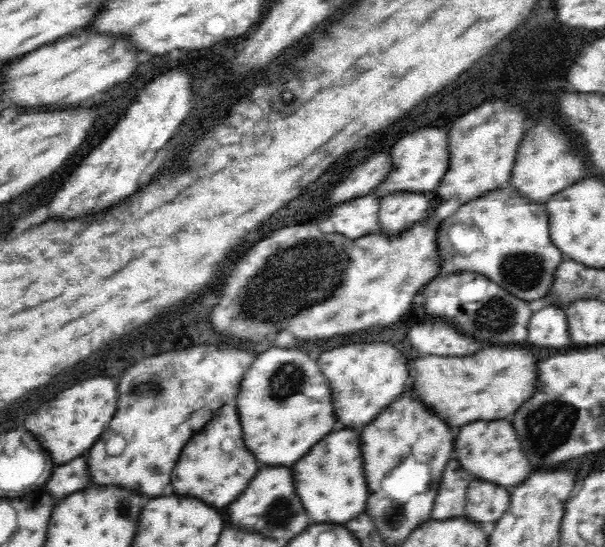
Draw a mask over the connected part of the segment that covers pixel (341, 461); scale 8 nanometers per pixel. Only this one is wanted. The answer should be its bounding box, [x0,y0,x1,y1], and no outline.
[292,430,368,524]

